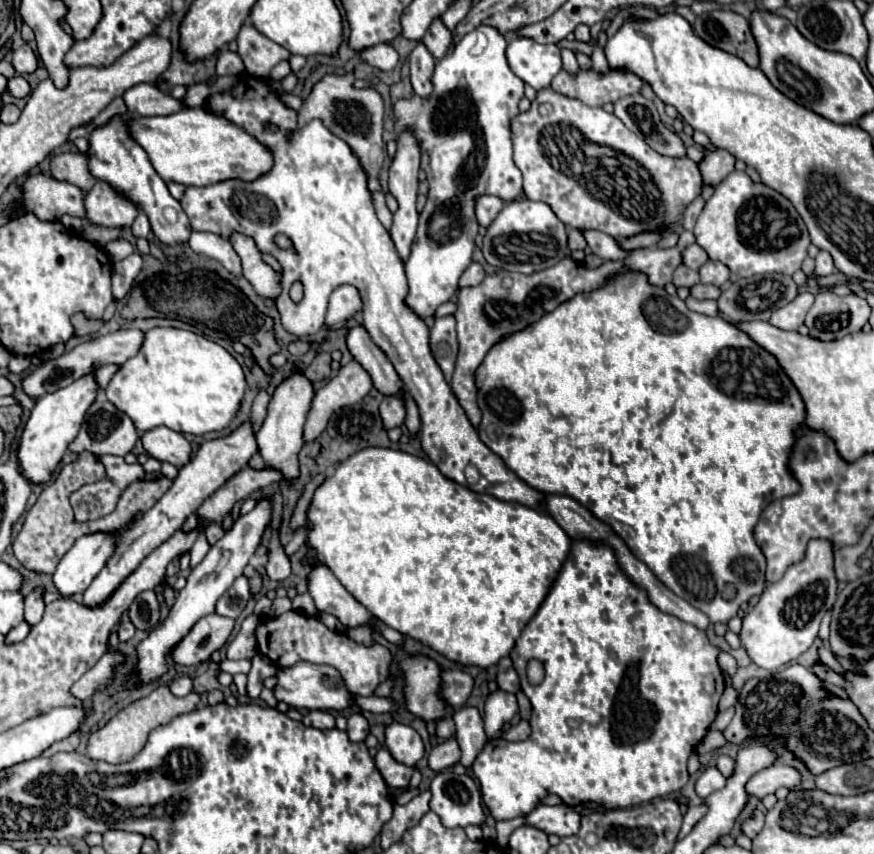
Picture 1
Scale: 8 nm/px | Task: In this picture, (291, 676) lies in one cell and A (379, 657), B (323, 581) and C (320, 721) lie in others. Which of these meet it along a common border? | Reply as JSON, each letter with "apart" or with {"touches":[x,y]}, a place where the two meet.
{"A":{"touches":[322,663]},"B":"apart","C":{"touches":[320,709]}}

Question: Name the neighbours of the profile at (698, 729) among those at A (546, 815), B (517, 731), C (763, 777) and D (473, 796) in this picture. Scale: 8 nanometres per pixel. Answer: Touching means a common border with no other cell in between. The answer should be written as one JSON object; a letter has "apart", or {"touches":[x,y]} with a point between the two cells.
{"A":{"touches":[568,803]},"B":{"touches":[521,740]},"C":"apart","D":{"touches":[481,794]}}

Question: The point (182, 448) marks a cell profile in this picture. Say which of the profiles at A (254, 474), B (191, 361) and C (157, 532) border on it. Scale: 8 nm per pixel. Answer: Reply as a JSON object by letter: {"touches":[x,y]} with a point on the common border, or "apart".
{"A":"apart","B":{"touches":[166,427]},"C":{"touches":[188,460]}}

